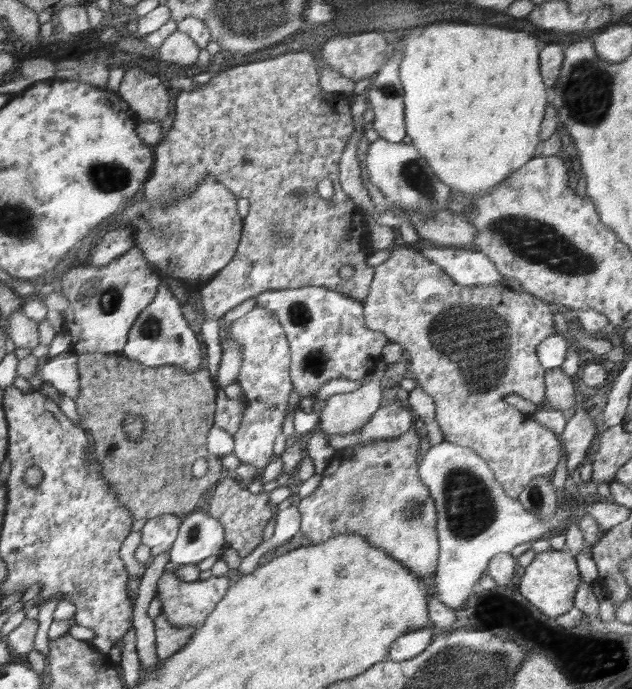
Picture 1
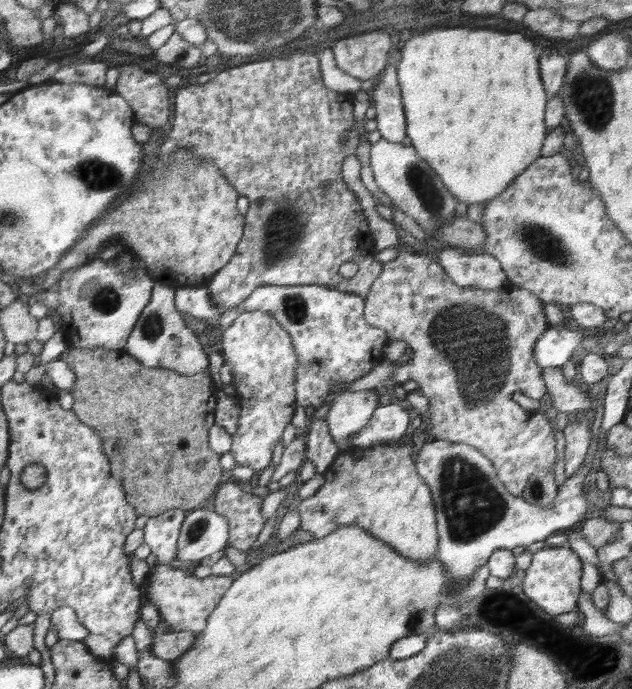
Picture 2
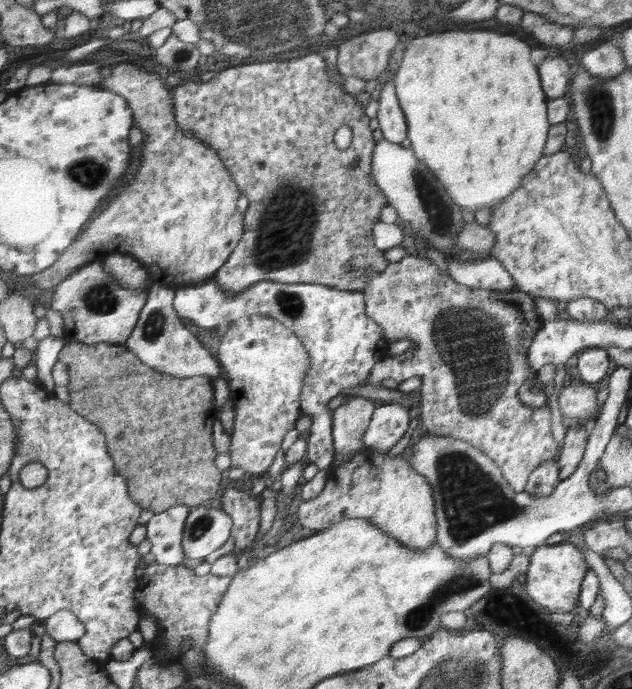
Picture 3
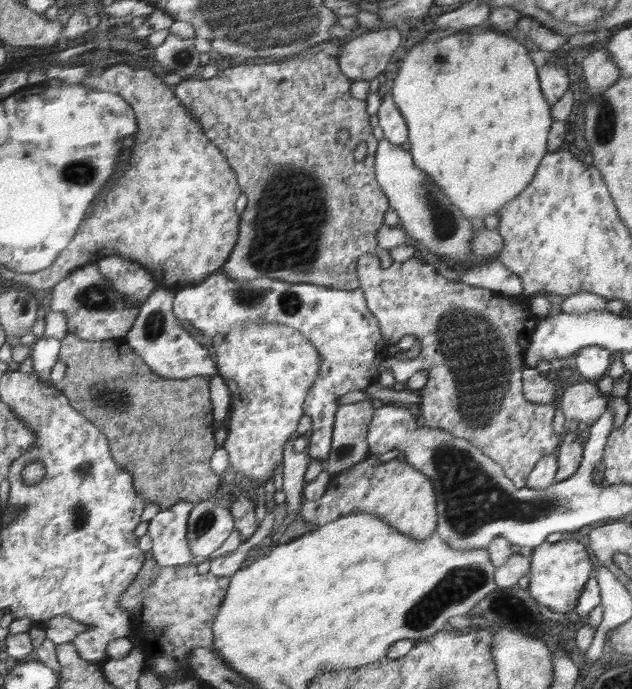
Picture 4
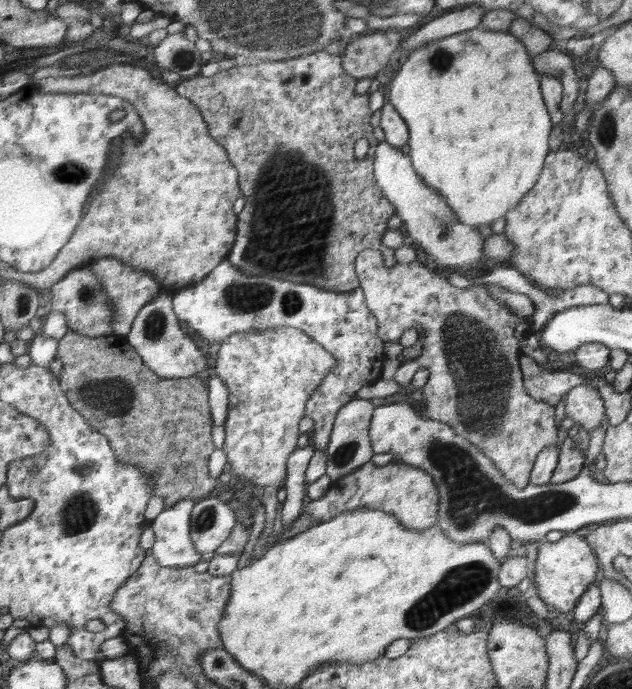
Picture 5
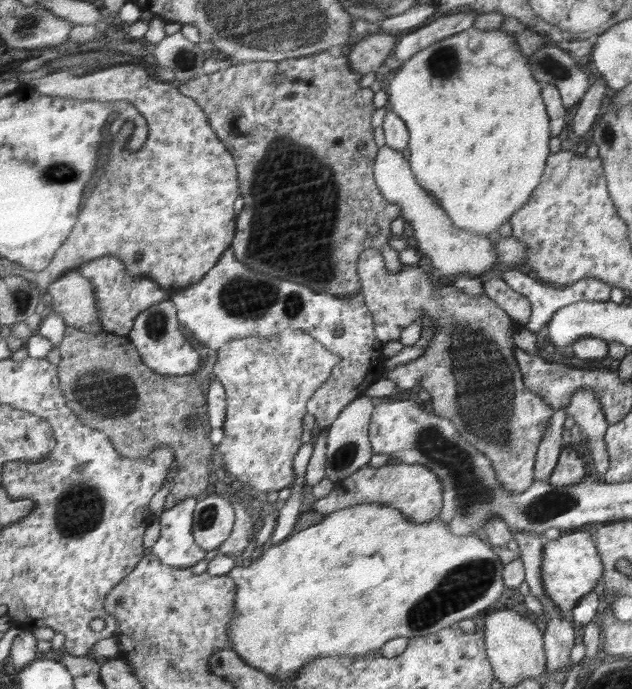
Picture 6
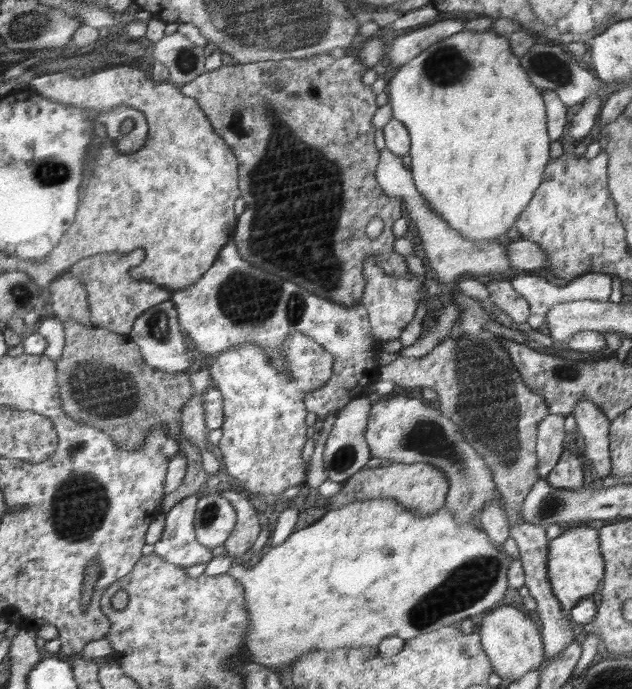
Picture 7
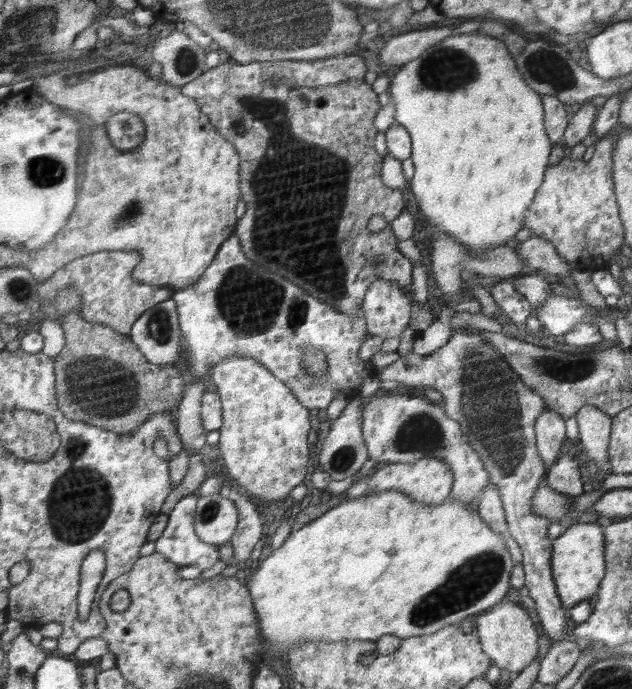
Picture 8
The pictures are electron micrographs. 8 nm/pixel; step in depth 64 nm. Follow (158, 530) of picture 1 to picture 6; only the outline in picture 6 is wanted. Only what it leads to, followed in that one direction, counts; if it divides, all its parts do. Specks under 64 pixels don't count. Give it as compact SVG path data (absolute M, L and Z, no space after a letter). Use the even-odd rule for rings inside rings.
M197 497L186 498L159 516L160 534L149 550L160 562L168 566L192 567L204 560L207 551L195 542L192 529L197 504Z

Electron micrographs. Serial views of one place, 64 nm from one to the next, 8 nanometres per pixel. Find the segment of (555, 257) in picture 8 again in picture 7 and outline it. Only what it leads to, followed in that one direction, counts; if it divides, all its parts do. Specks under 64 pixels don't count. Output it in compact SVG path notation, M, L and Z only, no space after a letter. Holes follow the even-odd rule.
M512 239L504 246L511 256L512 267L523 274L525 271L548 268L548 257L541 246L530 240Z

